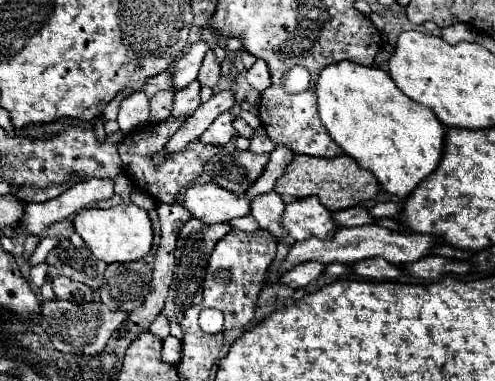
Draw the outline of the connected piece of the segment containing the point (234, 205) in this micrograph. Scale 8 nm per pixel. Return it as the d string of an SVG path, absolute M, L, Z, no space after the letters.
M198 183L188 187L184 193L184 207L192 217L208 225L224 223L250 213L250 201L246 197L224 191L216 183Z

